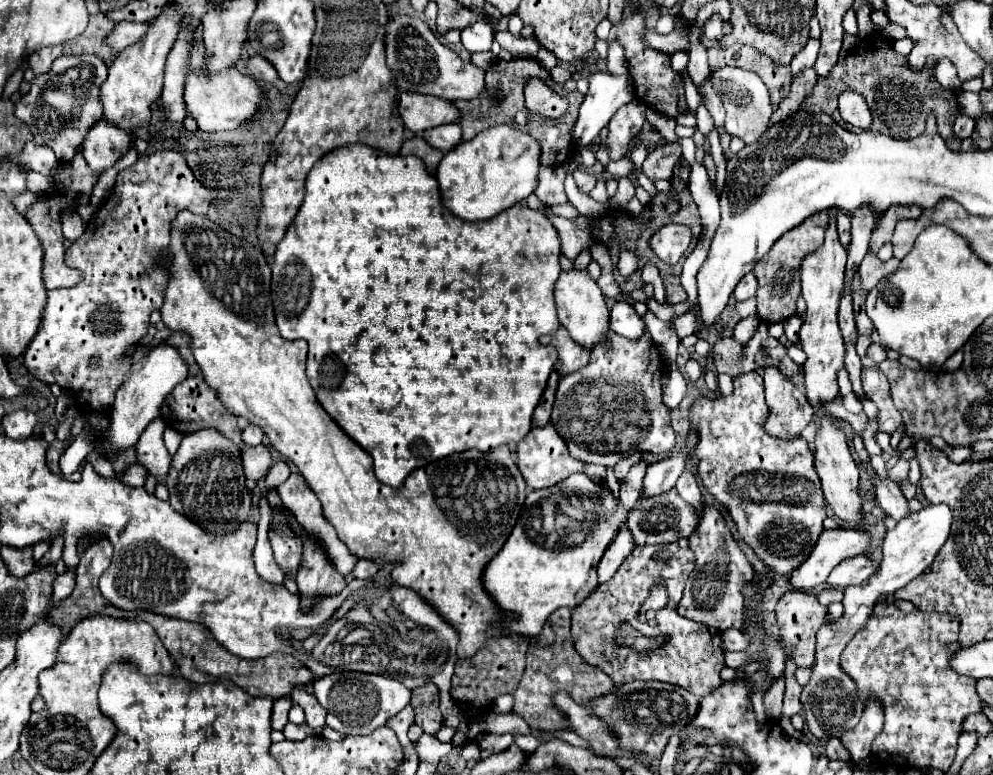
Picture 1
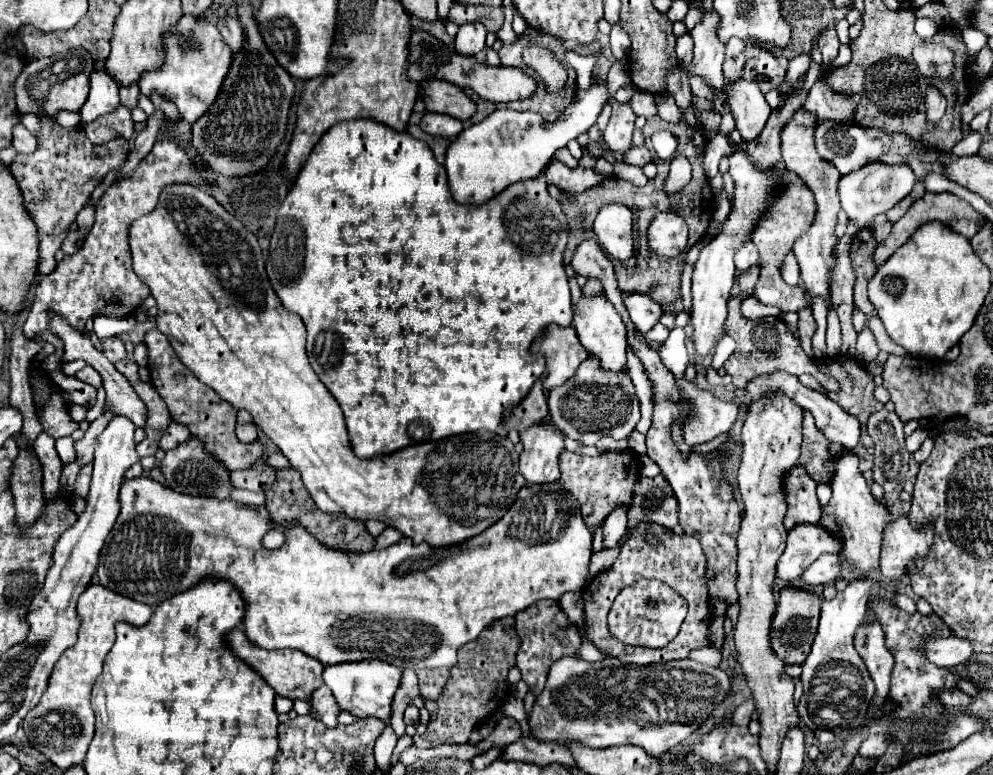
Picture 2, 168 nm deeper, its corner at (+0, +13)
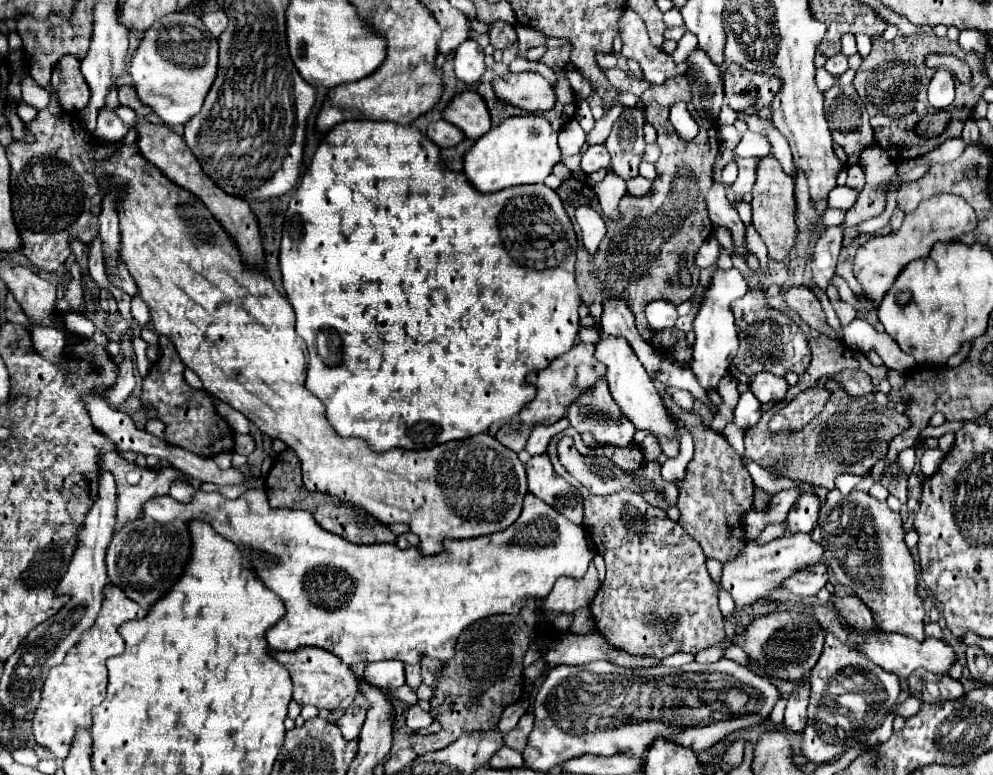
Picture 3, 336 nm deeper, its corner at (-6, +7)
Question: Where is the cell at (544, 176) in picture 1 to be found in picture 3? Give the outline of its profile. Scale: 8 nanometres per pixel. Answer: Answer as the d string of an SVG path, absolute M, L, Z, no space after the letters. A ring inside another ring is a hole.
M610 170L602 182L594 184L594 192L596 192L596 198L600 200L600 204L604 206L604 215L614 222L619 222L618 205L620 198L626 194L626 182Z

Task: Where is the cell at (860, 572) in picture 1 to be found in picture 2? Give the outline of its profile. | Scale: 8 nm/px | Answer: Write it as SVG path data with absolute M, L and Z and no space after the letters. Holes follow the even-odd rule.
M822 554L806 572L802 572L802 580L810 586L822 586L822 584L832 584L842 568L842 560L838 554Z

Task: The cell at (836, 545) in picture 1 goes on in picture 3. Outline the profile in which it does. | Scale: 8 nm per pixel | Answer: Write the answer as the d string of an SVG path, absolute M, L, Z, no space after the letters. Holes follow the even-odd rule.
M796 532L784 534L784 538L776 538L776 542L768 542L768 546L756 546L754 542L746 542L744 556L726 562L720 584L732 594L736 606L750 606L760 598L766 598L770 592L782 588L784 580L792 574L820 564L824 558L824 548L812 540L810 534Z

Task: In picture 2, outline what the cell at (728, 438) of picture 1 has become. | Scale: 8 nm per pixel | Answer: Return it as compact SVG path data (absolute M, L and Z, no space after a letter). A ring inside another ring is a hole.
M794 466L790 476L786 476L786 494L786 530L792 530L796 524L818 524L822 516L822 506L816 498L816 482L806 474L802 466Z

